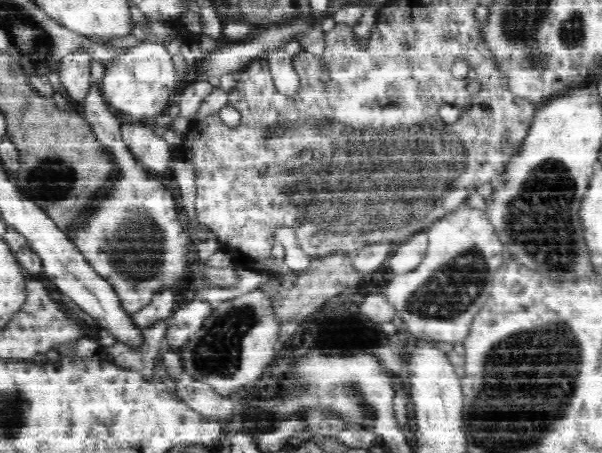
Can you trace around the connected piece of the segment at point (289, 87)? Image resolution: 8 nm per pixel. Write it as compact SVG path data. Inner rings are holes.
M283 48L272 50L267 55L272 81L276 89L285 96L294 95L299 90L301 78L294 67L294 57Z

